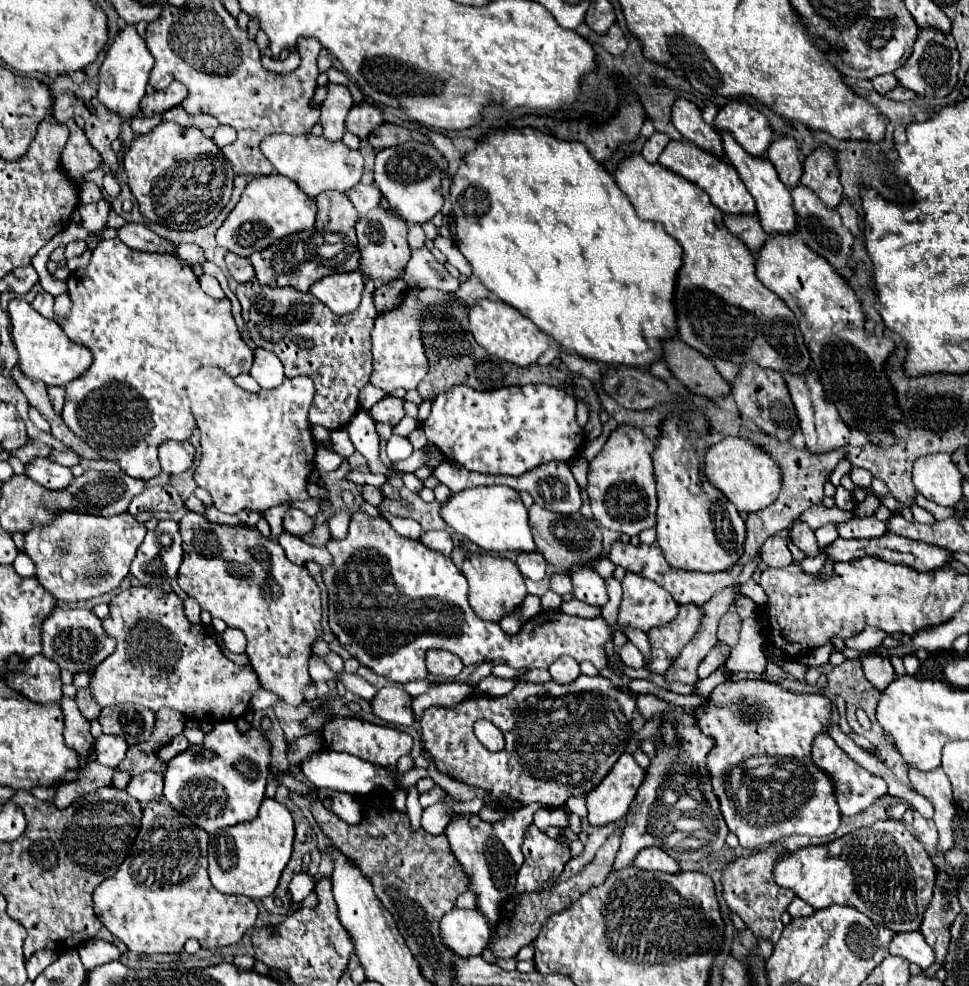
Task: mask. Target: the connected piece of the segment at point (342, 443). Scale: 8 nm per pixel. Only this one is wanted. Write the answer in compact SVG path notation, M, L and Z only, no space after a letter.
M345 429L333 431L333 433L331 433L331 443L333 443L335 453L339 453L341 457L351 457L353 451L355 451L355 449L353 449L353 443L351 443L351 439L349 439L349 435L347 435Z

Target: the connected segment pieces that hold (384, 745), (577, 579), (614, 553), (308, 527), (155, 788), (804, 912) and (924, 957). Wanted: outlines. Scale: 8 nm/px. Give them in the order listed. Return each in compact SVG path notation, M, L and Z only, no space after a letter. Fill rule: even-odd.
M335 717L335 719L327 721L325 727L323 727L323 739L325 739L327 749L345 751L345 753L361 757L369 763L381 765L381 767L395 765L397 759L401 755L407 755L411 751L411 745L413 745L411 735L407 735L405 731L399 731L399 729L393 729L393 727L379 727L379 725L365 723L365 721L355 719L355 717L347 717L347 719Z
M577 567L569 573L573 583L573 597L589 605L605 605L609 601L605 581L589 567Z
M613 541L607 557L615 565L621 565L623 569L633 571L633 573L641 573L643 577L655 581L657 585L661 585L663 589L667 589L679 605L685 605L685 603L703 605L715 593L719 593L721 589L727 589L727 587L735 587L737 585L737 579L731 577L727 571L721 571L721 573L689 573L689 571L683 571L683 569L675 569L675 567L671 567L665 561L665 557L663 557L663 553L661 553L661 549L657 545L637 545L637 547L633 547L629 543Z
M289 509L287 515L285 515L285 519L283 519L283 529L287 533L295 535L295 537L309 535L313 531L313 527L315 527L313 519L307 513L299 511L299 509Z
M145 771L141 775L135 775L127 785L127 793L141 803L161 799L161 791L163 791L163 777L157 771Z
M795 897L793 903L789 903L789 909L787 911L791 913L791 917L809 917L809 915L815 913L815 909L809 903L801 901L799 897Z
M921 931L897 933L889 945L889 953L905 957L909 963L919 965L921 969L929 969L935 961L935 953L931 955L931 947L927 945Z

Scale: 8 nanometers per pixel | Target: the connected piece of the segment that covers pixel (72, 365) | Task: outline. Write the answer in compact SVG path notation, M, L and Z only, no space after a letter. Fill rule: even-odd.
M15 297L7 305L7 315L11 319L11 339L17 349L19 371L31 379L31 381L43 381L45 385L65 385L79 377L89 365L91 365L91 353L73 343L63 329L57 325L57 321L41 317L27 301L21 297Z

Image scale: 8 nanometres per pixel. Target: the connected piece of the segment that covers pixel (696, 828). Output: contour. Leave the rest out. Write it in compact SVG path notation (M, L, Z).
M639 695L637 707L645 719L655 713L667 713L667 721L677 723L677 729L681 729L687 743L681 745L681 749L665 749L665 745L657 745L657 757L649 765L645 781L625 815L627 825L613 869L619 871L629 867L635 855L645 847L661 847L679 863L697 861L699 857L721 851L729 829L719 815L719 803L711 791L705 769L705 757L713 743L697 729L697 725L693 725L693 715L685 715L681 707L671 707L653 695Z

